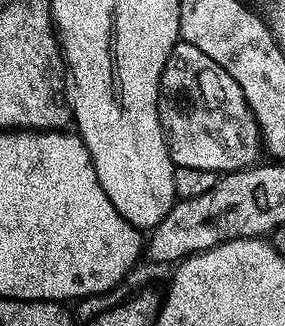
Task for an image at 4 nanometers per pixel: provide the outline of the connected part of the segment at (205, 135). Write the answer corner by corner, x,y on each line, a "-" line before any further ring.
177,41
169,53
167,64
161,73
161,87
157,97
159,120
165,133
165,143
169,146
169,155
174,167
199,168
216,171
218,175
231,170
247,170
262,157
261,130
257,127
255,116
235,80
211,56
199,52
195,44

